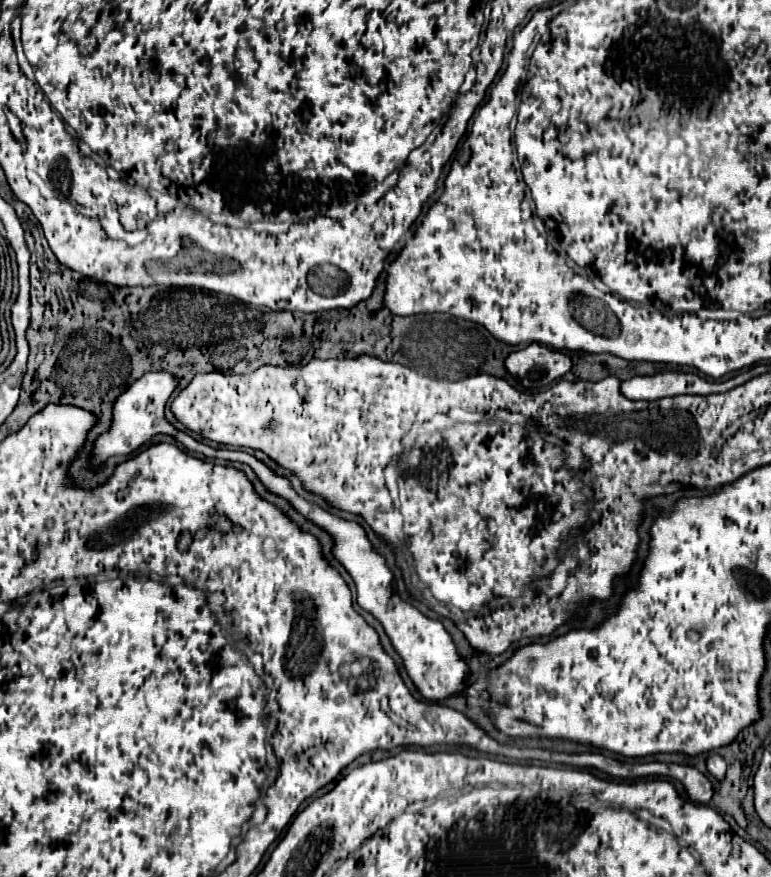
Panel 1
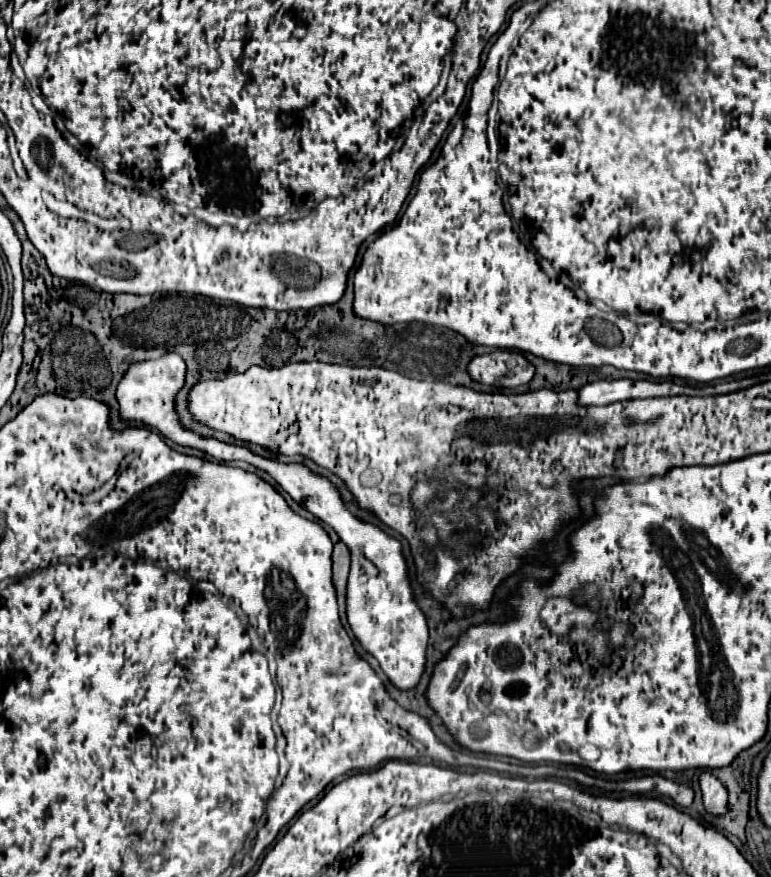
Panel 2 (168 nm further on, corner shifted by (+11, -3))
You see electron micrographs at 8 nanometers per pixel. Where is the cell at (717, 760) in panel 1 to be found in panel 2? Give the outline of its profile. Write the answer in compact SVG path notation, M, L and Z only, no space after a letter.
M705 771L701 775L699 783L701 783L701 791L703 791L705 811L711 813L713 817L723 817L725 813L729 813L727 789L723 787L723 783L717 777L713 777L709 771Z

